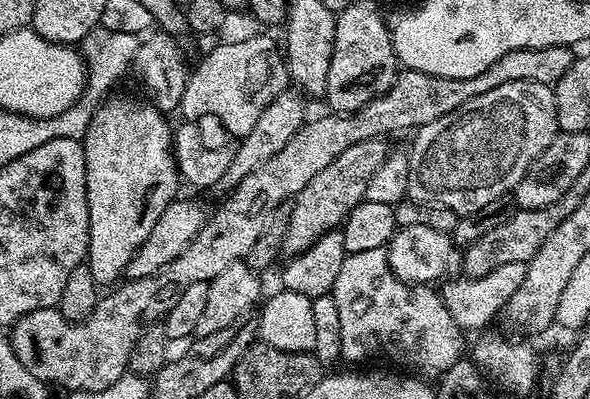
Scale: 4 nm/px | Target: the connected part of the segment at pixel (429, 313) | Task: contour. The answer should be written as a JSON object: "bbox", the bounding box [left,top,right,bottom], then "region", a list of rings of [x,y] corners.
{"bbox":[331,248,466,379],"region":[[[388,248],[346,255],[331,295],[339,307],[341,356],[346,362],[382,357],[385,361],[394,361],[397,364],[394,366],[410,374],[420,375],[425,379],[437,379],[448,374],[449,368],[462,360],[466,352],[466,334],[455,323],[455,319],[451,319],[451,311],[447,311],[440,292],[429,285],[409,285],[406,281],[400,281],[389,266]]]}

